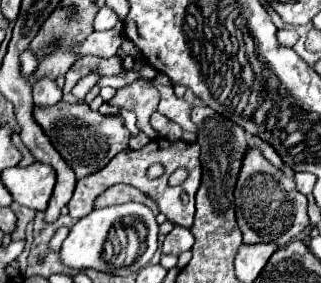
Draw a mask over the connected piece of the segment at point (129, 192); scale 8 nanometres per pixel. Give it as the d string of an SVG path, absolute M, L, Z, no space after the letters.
M115 184L106 189L101 196L96 198L94 208L104 208L104 206L116 206L116 204L126 204L126 202L140 202L146 204L154 214L158 214L158 206L137 188L125 184Z

